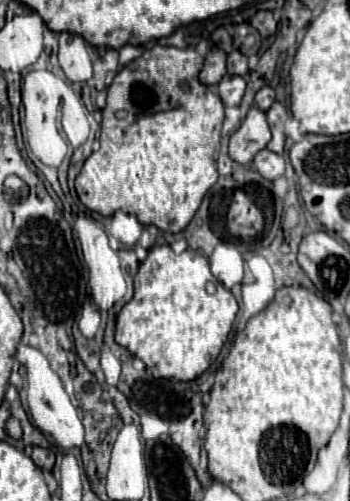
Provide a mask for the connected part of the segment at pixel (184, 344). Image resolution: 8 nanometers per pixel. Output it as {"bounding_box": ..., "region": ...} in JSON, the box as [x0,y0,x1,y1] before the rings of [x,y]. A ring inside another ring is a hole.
{"bounding_box":[116,245,236,381],"region":[[[154,245],[148,249],[146,261],[140,263],[138,275],[134,275],[132,301],[124,305],[116,319],[116,343],[142,359],[154,377],[192,381],[218,357],[236,311],[234,295],[224,285],[218,285],[216,291],[204,255],[192,249],[176,255],[168,245]]]}

